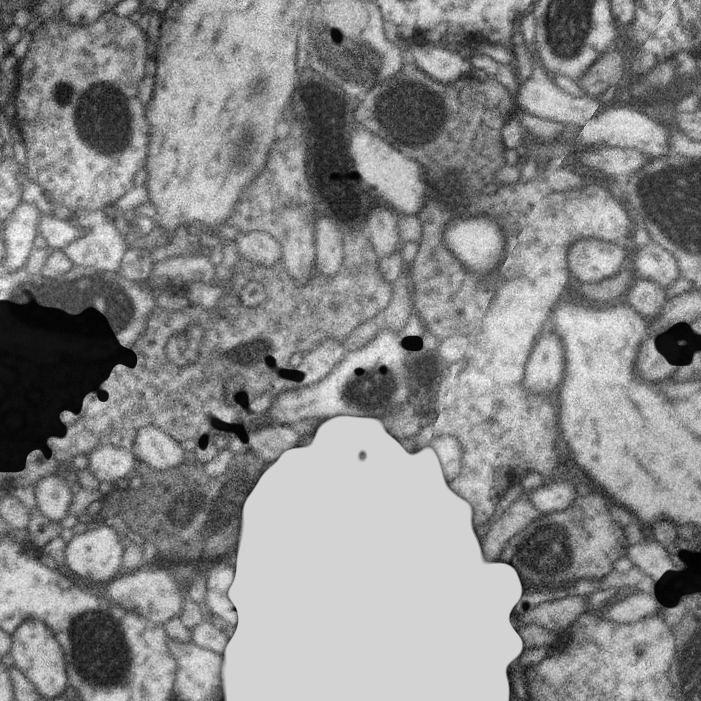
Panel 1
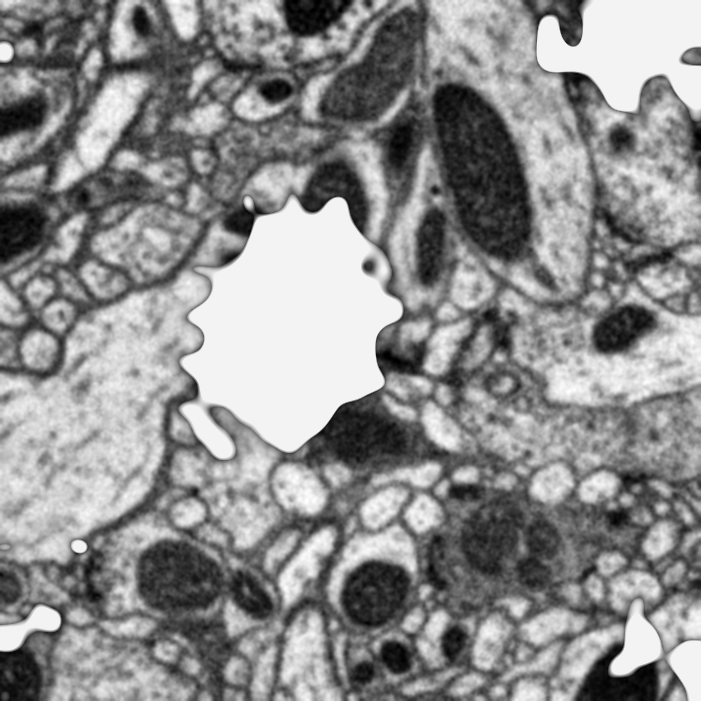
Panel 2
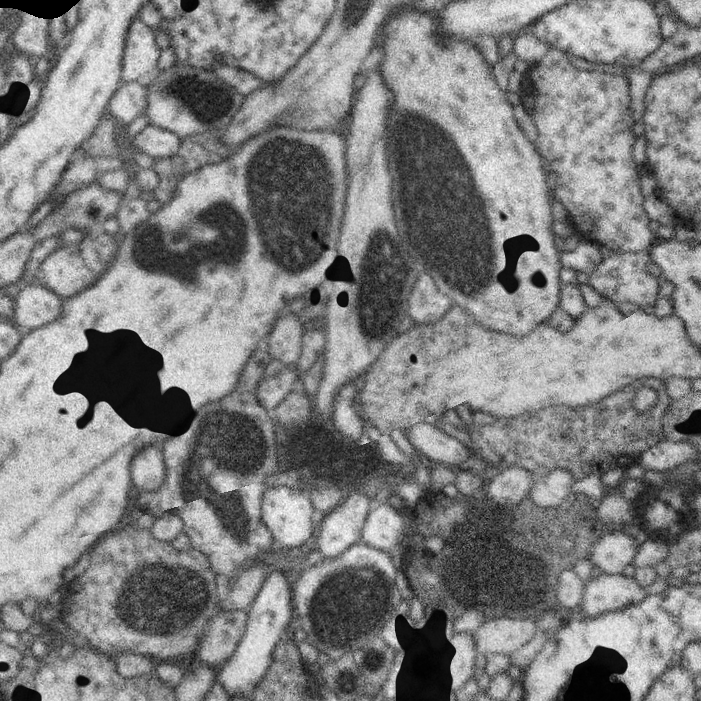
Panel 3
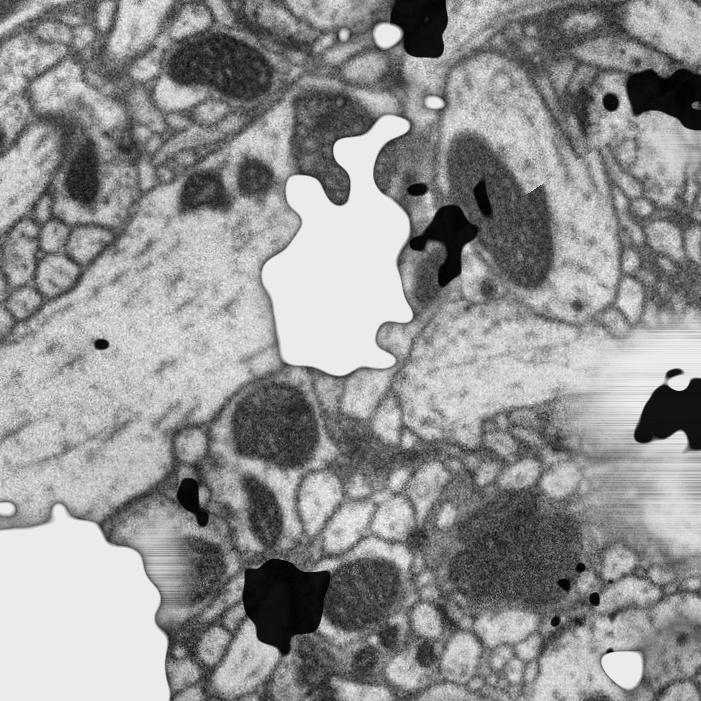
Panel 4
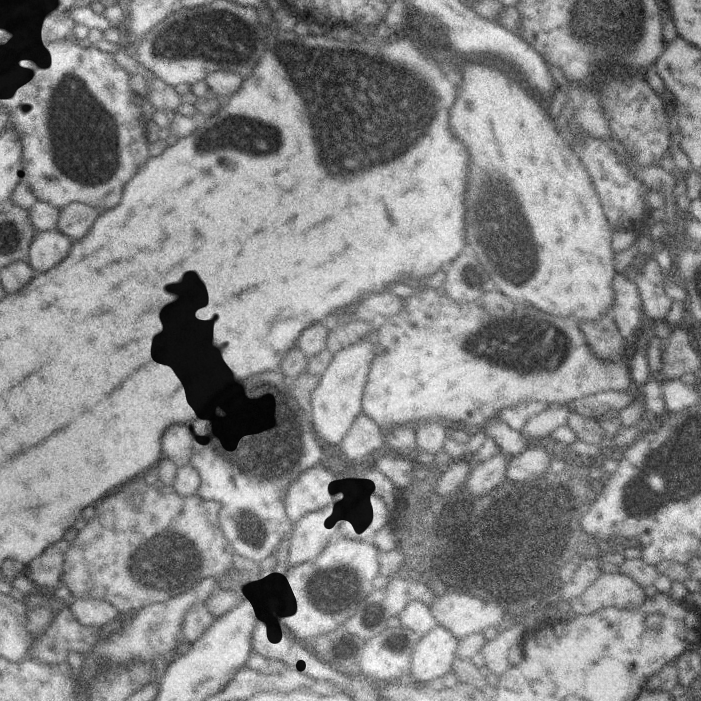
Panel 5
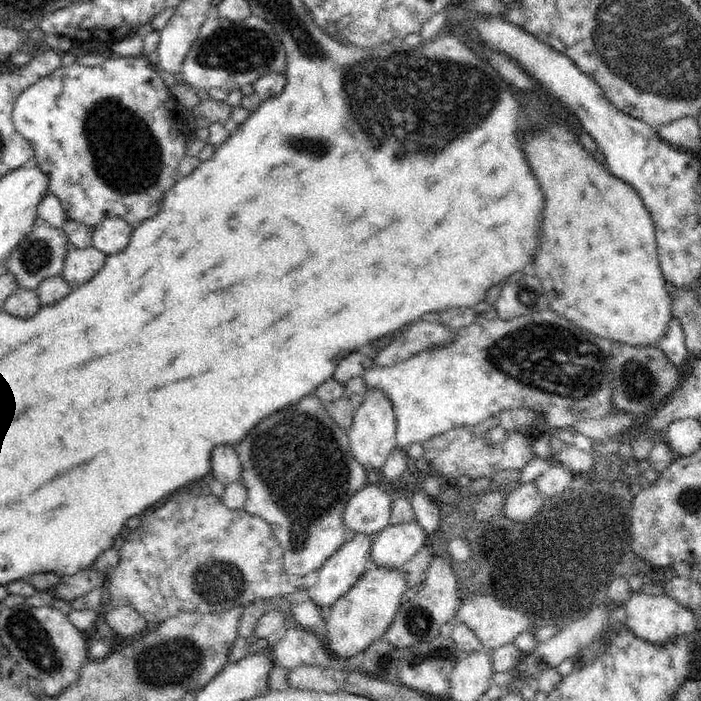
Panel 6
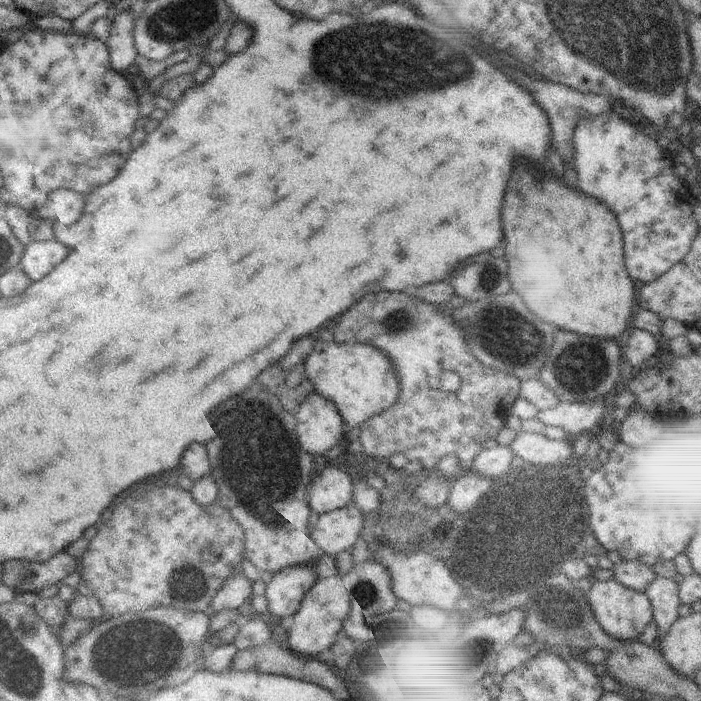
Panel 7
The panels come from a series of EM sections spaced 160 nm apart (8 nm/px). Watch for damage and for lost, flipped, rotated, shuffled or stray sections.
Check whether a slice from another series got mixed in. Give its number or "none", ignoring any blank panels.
none

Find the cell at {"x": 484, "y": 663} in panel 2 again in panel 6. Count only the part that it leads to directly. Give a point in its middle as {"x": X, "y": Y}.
{"x": 470, "y": 682}

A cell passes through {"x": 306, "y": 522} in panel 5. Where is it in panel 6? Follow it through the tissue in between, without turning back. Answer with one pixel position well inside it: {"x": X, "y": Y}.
{"x": 345, "y": 569}

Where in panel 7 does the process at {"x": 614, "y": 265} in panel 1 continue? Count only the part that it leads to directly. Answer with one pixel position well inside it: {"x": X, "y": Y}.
{"x": 39, "y": 259}

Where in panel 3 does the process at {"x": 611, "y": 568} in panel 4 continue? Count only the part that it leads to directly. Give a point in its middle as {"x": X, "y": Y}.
{"x": 612, "y": 555}

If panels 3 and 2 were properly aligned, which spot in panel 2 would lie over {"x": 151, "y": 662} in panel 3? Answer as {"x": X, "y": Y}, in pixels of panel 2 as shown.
{"x": 168, "y": 646}

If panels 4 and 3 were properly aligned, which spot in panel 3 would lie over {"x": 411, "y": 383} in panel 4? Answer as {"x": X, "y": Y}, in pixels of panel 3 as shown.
{"x": 368, "y": 409}

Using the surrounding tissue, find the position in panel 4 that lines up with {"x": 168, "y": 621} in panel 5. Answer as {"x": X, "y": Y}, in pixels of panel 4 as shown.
{"x": 188, "y": 633}

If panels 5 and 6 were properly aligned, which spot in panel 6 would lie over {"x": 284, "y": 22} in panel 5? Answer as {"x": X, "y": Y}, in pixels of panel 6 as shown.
{"x": 323, "y": 37}

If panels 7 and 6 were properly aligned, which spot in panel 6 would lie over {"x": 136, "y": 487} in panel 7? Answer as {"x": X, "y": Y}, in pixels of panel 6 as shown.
{"x": 172, "y": 493}

